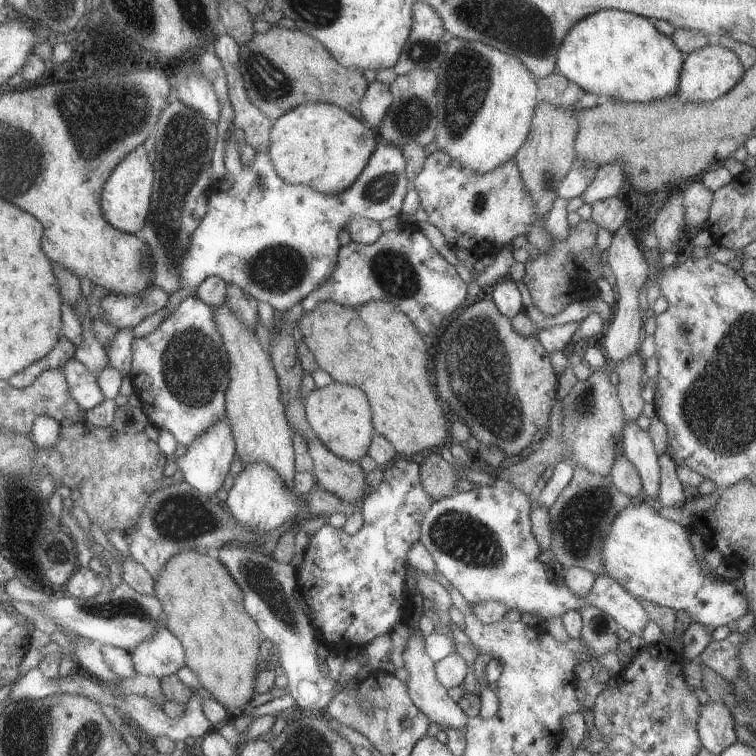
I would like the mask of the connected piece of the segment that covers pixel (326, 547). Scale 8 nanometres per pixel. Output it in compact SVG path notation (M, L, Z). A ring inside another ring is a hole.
M398 456L394 462L384 469L384 480L376 490L370 490L368 496L364 496L363 500L363 525L356 535L348 535L343 529L336 529L327 522L322 528L316 531L316 534L309 539L309 546L304 554L304 562L297 568L297 588L302 596L302 604L304 612L310 609L312 614L308 614L309 621L313 627L314 633L322 644L329 647L330 652L346 654L352 648L358 650L365 650L366 646L372 643L378 636L384 634L391 634L393 632L396 622L403 621L408 624L408 620L413 616L414 603L409 601L405 595L407 586L407 568L405 562L407 555L412 547L412 544L420 541L421 538L421 521L425 518L426 512L430 509L434 500L424 491L420 479L420 465L413 459Z

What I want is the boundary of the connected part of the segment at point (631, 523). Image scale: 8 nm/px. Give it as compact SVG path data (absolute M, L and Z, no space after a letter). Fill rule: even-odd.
M646 499L632 501L615 517L604 540L605 572L636 599L670 608L674 613L687 612L694 623L704 625L707 630L738 621L750 611L747 597L738 592L734 583L704 575L690 542L690 533L678 522L657 514L656 505Z

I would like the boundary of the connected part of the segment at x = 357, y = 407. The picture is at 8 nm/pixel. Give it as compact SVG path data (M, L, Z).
M332 381L329 385L322 388L316 387L305 397L305 410L310 426L312 426L316 436L318 436L322 444L324 444L330 452L350 462L359 462L360 459L368 453L370 444L377 433L373 428L373 417L369 399L360 388L340 384L335 381Z

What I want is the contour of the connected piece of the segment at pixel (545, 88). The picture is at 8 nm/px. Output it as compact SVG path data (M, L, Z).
M558 72L536 79L535 84L539 91L538 100L556 107L576 106L579 98L586 93Z

